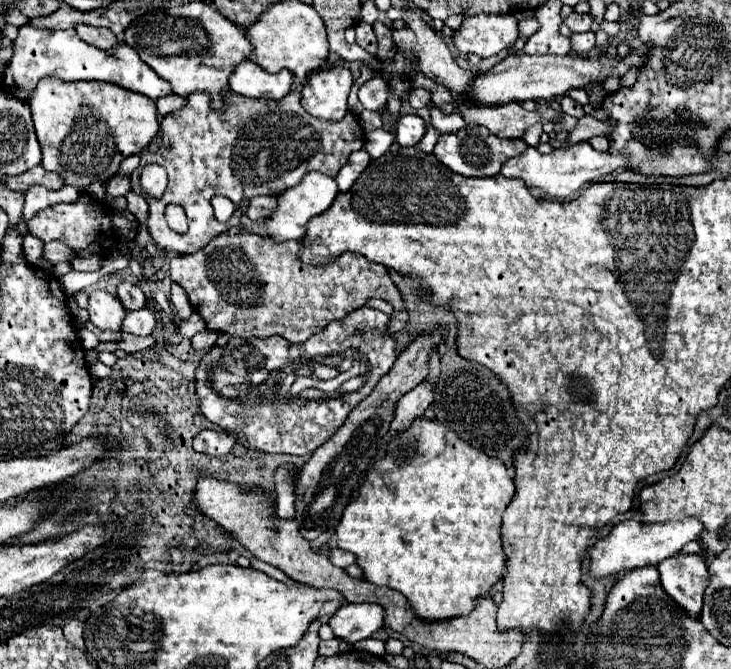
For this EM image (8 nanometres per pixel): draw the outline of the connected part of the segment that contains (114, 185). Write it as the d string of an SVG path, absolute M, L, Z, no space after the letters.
M117 173L107 185L107 195L109 197L119 197L119 195L125 195L127 191L131 191L131 179L125 173Z

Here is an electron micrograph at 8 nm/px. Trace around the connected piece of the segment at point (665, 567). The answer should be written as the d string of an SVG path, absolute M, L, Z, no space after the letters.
M675 555L657 567L665 593L697 619L703 607L703 591L709 583L709 571L701 555Z

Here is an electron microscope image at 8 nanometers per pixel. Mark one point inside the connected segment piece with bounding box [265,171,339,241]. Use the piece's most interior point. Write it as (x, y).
(315, 193)

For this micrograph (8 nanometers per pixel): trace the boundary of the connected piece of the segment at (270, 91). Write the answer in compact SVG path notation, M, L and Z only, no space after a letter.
M243 61L229 75L229 89L245 97L263 97L263 99L281 99L289 93L293 75L289 71L267 73L253 61Z

